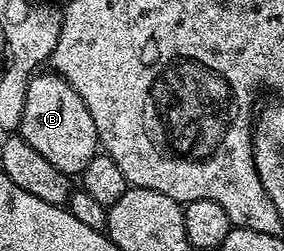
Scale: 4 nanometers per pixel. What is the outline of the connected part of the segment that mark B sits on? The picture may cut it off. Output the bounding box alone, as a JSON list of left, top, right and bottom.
[19,73,99,177]

